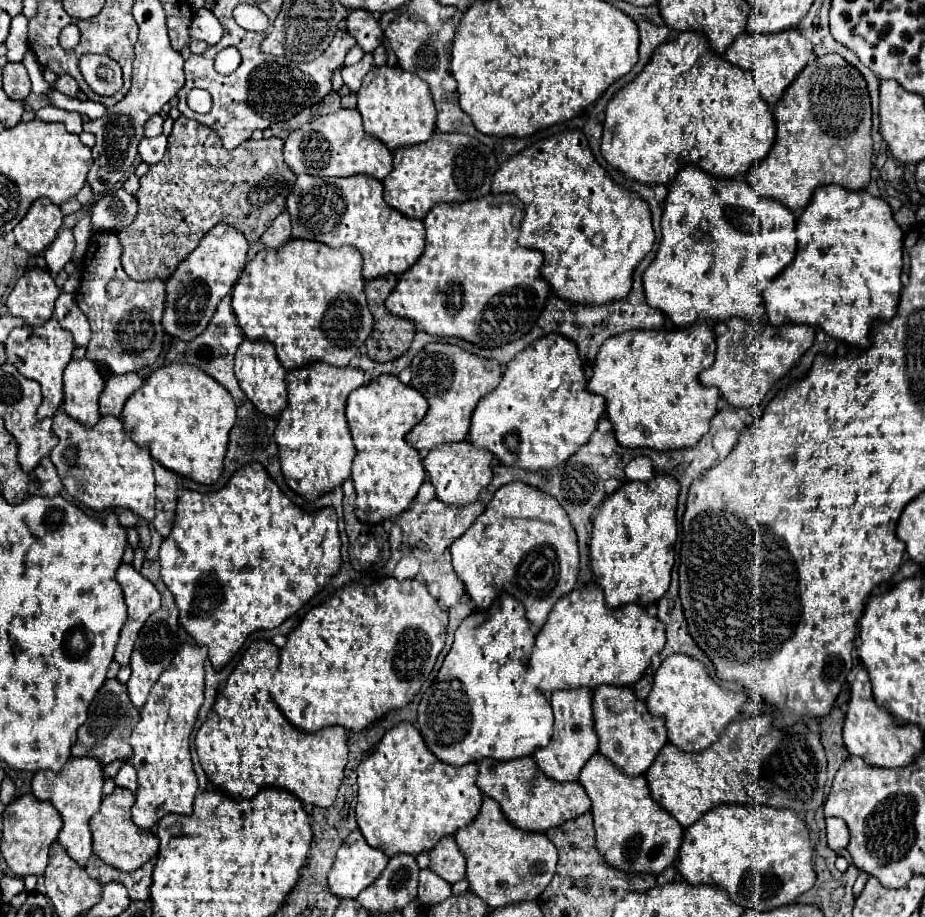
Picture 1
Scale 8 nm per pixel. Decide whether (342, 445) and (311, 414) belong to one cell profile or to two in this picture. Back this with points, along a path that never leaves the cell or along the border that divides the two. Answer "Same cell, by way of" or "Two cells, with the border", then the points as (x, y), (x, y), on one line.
Same cell, by way of (316, 442)

